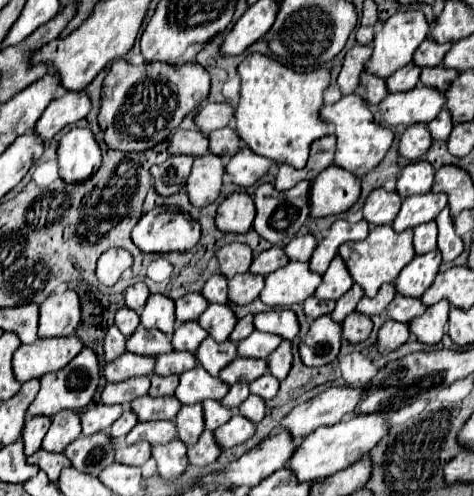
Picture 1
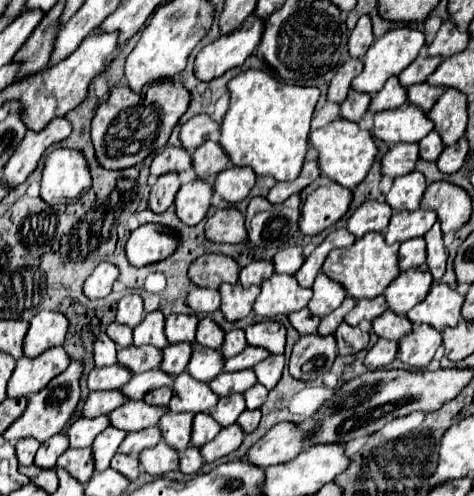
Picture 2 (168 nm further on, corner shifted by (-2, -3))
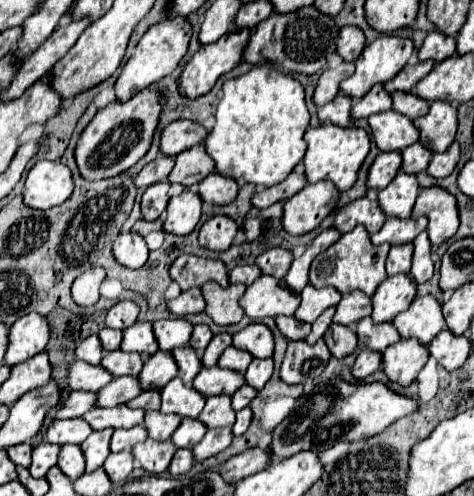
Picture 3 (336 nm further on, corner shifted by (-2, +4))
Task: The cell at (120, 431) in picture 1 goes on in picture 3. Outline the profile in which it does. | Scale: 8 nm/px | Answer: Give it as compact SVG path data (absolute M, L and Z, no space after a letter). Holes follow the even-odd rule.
M113 429L95 431L81 443L81 451L85 455L85 473L99 469L103 465L103 461L107 459L107 455L109 455L107 441L111 439L111 433L113 433Z

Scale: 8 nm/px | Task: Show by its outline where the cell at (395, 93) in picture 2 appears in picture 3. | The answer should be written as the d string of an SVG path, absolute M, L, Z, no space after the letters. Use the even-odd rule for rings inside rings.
M375 85L365 97L353 101L351 119L363 119L373 113L381 113L381 111L389 111L389 109L391 109L389 93L383 89L383 85Z

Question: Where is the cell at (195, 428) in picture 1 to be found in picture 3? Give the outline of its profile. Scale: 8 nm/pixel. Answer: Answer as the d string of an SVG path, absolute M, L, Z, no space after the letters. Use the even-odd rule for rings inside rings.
M151 411L151 413L145 413L145 429L147 429L147 435L151 439L157 439L157 441L167 441L171 437L171 433L179 427L179 421L181 417L175 417L175 415L165 415L161 411Z

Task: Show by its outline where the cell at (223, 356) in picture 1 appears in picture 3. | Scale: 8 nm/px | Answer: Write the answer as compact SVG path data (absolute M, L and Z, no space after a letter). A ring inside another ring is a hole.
M179 347L179 349L173 349L171 351L177 367L179 367L179 377L183 381L183 385L191 385L191 381L195 379L195 375L201 371L203 365L199 365L199 355L195 353L195 349L191 347Z

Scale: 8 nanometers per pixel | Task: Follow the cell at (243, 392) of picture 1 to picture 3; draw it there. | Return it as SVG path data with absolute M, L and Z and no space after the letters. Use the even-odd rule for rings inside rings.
M215 395L209 397L199 421L207 427L207 429L215 429L215 427L231 427L235 423L235 411L231 409L231 397L229 395Z

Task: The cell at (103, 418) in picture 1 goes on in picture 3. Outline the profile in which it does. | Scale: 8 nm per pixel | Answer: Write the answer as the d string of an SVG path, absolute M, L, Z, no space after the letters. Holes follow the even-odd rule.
M63 419L63 421L53 421L43 435L45 443L57 443L57 445L81 445L89 437L91 429L83 419Z

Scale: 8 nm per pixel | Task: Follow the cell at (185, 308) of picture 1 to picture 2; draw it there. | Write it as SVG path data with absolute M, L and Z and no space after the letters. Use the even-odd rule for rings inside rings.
M171 314L165 322L165 334L171 344L175 342L195 342L197 330L197 316L195 314Z

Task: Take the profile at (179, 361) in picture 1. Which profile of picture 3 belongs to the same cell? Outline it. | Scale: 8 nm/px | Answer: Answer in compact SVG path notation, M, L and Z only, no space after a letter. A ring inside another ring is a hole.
M117 377L97 391L95 407L117 407L131 401L139 393L141 391L139 385L135 385L135 377Z

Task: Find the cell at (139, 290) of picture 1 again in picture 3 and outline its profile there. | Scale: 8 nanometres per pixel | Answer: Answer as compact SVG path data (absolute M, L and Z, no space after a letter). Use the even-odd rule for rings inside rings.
M119 301L109 309L109 315L105 319L105 327L109 329L127 329L137 321L139 305L133 301Z

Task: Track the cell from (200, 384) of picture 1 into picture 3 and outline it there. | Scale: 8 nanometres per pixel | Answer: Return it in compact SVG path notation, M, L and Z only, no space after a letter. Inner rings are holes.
M179 377L169 381L165 389L161 389L161 411L175 413L179 417L197 419L205 405L205 397L195 393L193 387L185 387Z

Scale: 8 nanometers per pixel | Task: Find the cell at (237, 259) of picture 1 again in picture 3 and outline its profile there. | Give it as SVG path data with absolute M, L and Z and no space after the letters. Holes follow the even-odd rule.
M179 255L169 267L169 275L181 287L181 291L201 287L207 281L215 281L221 287L229 285L229 277L221 261L203 259L195 255Z

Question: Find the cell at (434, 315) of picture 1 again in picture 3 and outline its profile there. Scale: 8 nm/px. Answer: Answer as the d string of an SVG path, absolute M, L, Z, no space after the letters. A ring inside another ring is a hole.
M399 341L381 353L383 373L391 383L399 383L401 387L409 387L425 363L427 347L415 345L415 341Z

